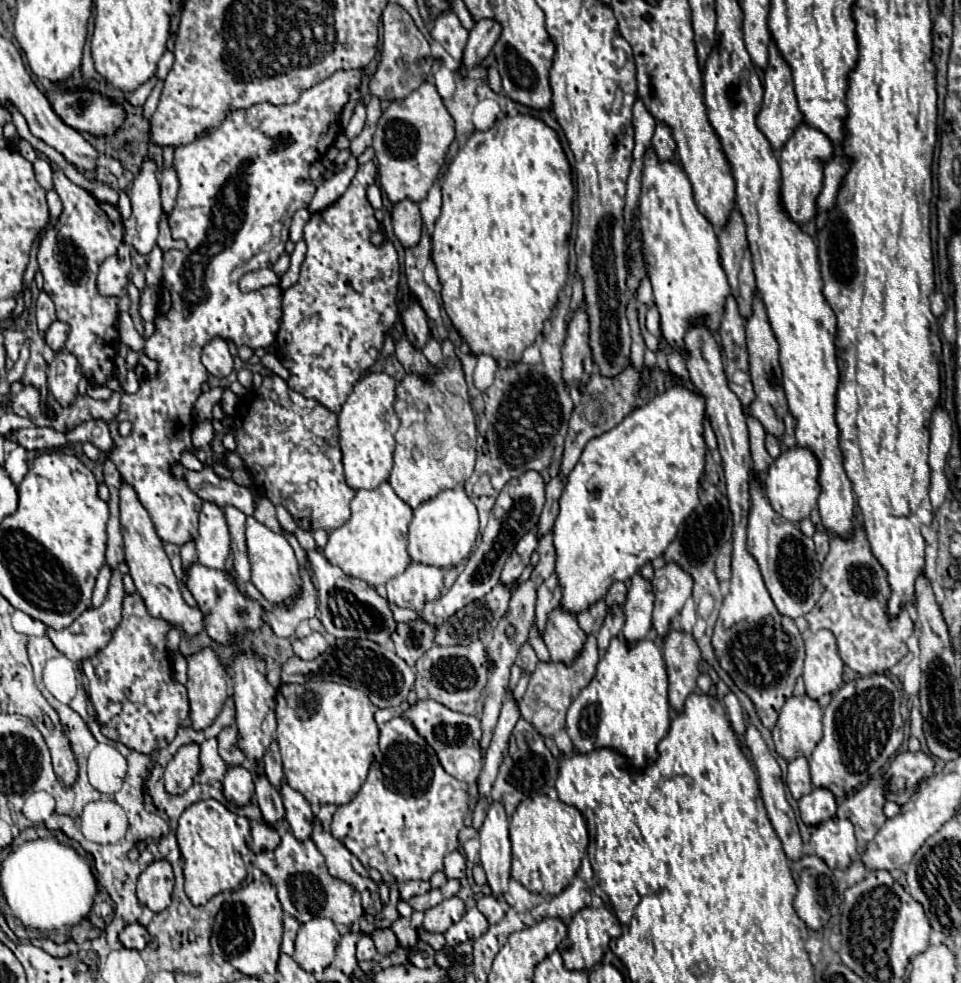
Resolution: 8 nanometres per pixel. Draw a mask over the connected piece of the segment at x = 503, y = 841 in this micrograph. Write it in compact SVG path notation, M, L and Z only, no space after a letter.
M495 801L491 803L489 807L489 813L485 817L485 823L483 827L479 829L479 835L481 835L481 865L487 873L487 883L491 885L493 889L493 895L499 897L501 893L505 893L509 887L509 879L511 879L511 841L509 841L509 817L503 809L503 803L501 801Z

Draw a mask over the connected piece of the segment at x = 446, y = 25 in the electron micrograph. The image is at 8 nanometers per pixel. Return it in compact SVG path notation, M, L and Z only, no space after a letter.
M455 13L449 15L441 15L441 19L437 19L437 23L431 25L431 37L435 41L439 41L443 45L443 49L457 61L463 61L463 49L467 45L467 29L463 29L463 25L459 23Z

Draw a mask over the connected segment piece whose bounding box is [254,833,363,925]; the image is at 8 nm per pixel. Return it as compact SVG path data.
M285 833L277 849L258 853L254 856L254 863L265 875L271 877L273 885L277 887L283 911L295 917L299 923L307 923L313 917L329 917L335 923L353 925L363 913L361 895L347 883L327 873L325 857L319 853L311 839L301 843L293 833Z

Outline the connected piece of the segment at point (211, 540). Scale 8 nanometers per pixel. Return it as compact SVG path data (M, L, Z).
M203 503L199 515L199 539L197 539L197 555L199 563L209 569L223 569L225 559L229 557L229 527L225 515L213 503Z

